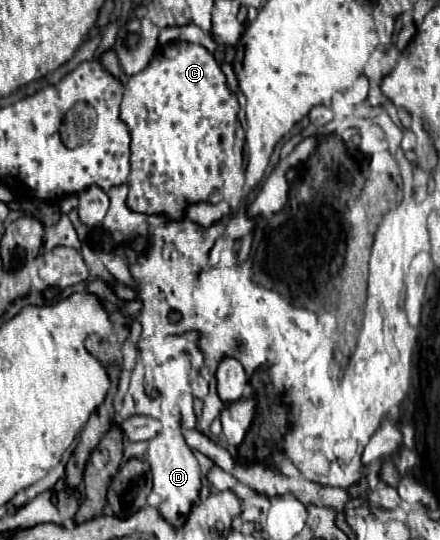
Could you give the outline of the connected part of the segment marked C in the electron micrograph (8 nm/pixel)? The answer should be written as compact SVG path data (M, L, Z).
M169 42L157 48L153 62L125 84L121 118L131 130L131 174L129 208L145 214L163 212L171 218L183 218L181 210L189 202L221 200L223 178L235 162L233 142L239 102L227 86L217 60L201 44Z

